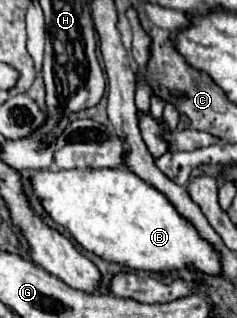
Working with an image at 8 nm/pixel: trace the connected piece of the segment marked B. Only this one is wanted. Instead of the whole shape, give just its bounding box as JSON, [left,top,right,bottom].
[31,169,221,275]

